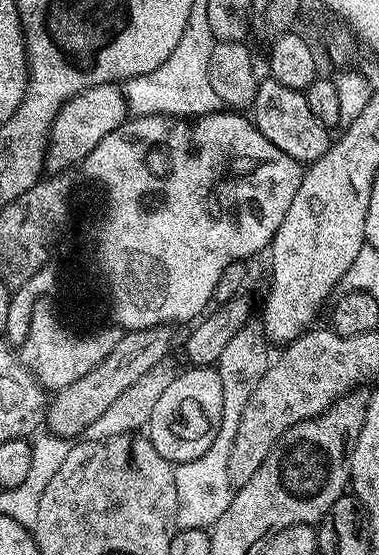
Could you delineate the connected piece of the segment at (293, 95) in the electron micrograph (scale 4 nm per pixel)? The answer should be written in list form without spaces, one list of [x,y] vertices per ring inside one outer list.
[[[266,76],[258,80],[255,91],[255,103],[251,110],[251,120],[257,130],[273,143],[283,155],[291,155],[291,159],[302,163],[319,160],[329,150],[331,130],[311,112],[304,92],[291,87],[283,87],[274,77]]]

